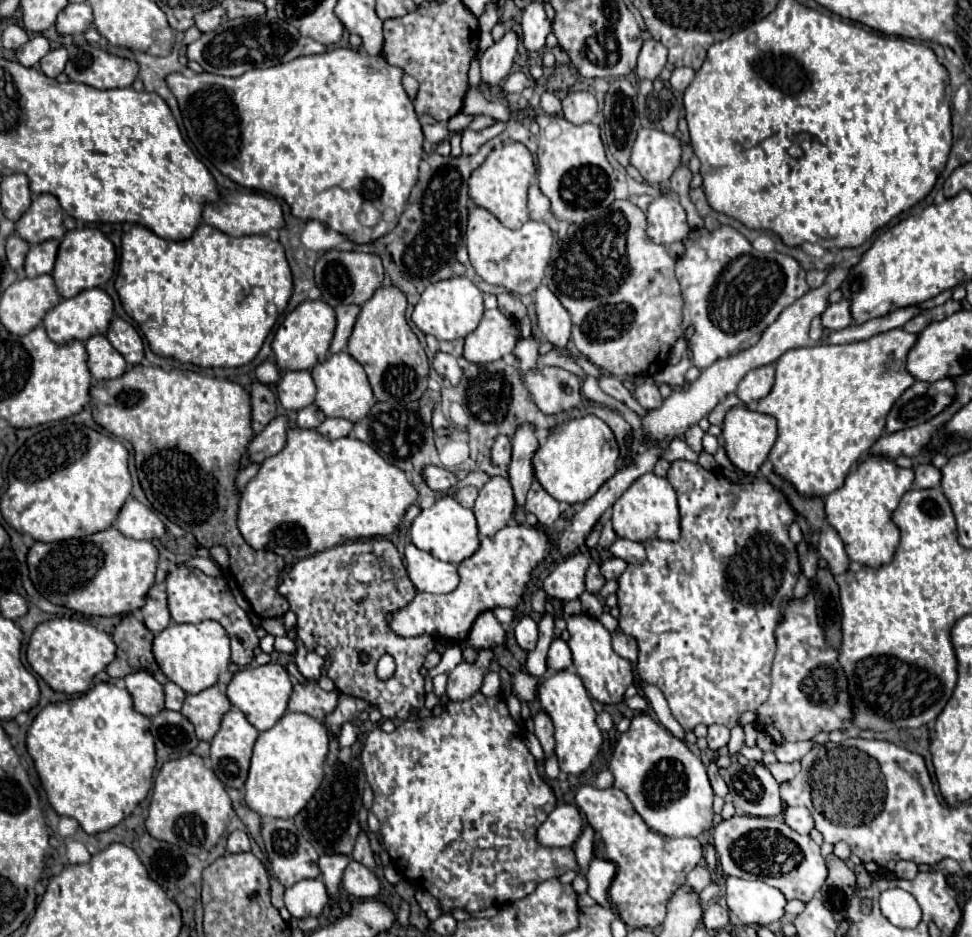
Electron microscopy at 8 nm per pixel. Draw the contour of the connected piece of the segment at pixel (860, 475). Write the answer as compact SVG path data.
M869 454L849 472L845 484L835 490L835 494L827 496L841 498L841 516L829 512L827 524L839 532L845 552L853 562L865 566L881 566L893 558L893 552L899 544L899 530L889 516L897 508L901 496L911 488L911 484L913 470L897 466L883 454Z

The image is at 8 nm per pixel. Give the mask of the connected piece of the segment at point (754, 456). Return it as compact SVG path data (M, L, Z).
M735 406L727 412L725 422L723 422L723 432L721 432L723 440L725 440L725 452L727 458L745 474L757 474L759 466L767 460L769 450L773 448L775 440L777 440L777 422L767 416L767 414L759 414L759 412L749 412L745 406Z

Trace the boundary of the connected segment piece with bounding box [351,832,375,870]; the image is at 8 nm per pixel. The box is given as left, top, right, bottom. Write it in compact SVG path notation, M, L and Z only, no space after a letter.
M361 832L359 834L359 838L357 838L357 844L355 844L355 850L351 852L351 858L353 860L357 860L359 864L363 864L365 868L369 868L369 870L373 870L375 868L375 860L373 860L373 850L371 850L371 846L369 846L369 840L367 840L367 836Z

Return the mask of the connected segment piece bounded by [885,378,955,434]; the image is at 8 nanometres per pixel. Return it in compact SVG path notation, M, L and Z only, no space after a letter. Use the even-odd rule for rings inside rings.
M949 378L937 382L915 382L907 388L891 408L885 430L889 434L917 426L943 412L955 396L955 386Z

